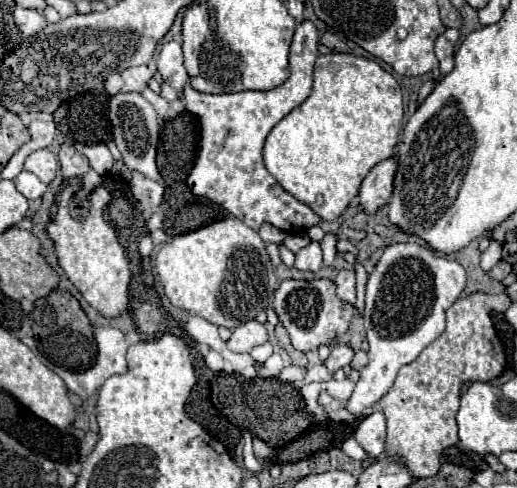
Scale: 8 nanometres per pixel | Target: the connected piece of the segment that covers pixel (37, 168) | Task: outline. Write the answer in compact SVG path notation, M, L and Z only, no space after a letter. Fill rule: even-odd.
M47 148L37 150L25 160L25 170L39 176L41 182L51 184L55 180L55 174L57 174L57 158Z

